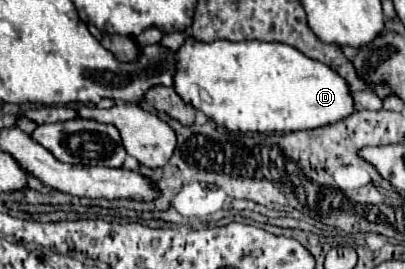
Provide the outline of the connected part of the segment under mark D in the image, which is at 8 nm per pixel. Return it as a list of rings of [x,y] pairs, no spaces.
[[[192,37],[178,49],[176,53],[178,69],[174,89],[178,95],[200,109],[206,117],[214,119],[218,125],[230,131],[278,131],[292,133],[314,129],[322,125],[338,123],[352,113],[356,113],[356,101],[346,79],[334,71],[330,65],[306,57],[296,47],[286,43],[262,43],[262,41],[216,41],[216,43],[200,43]]]

